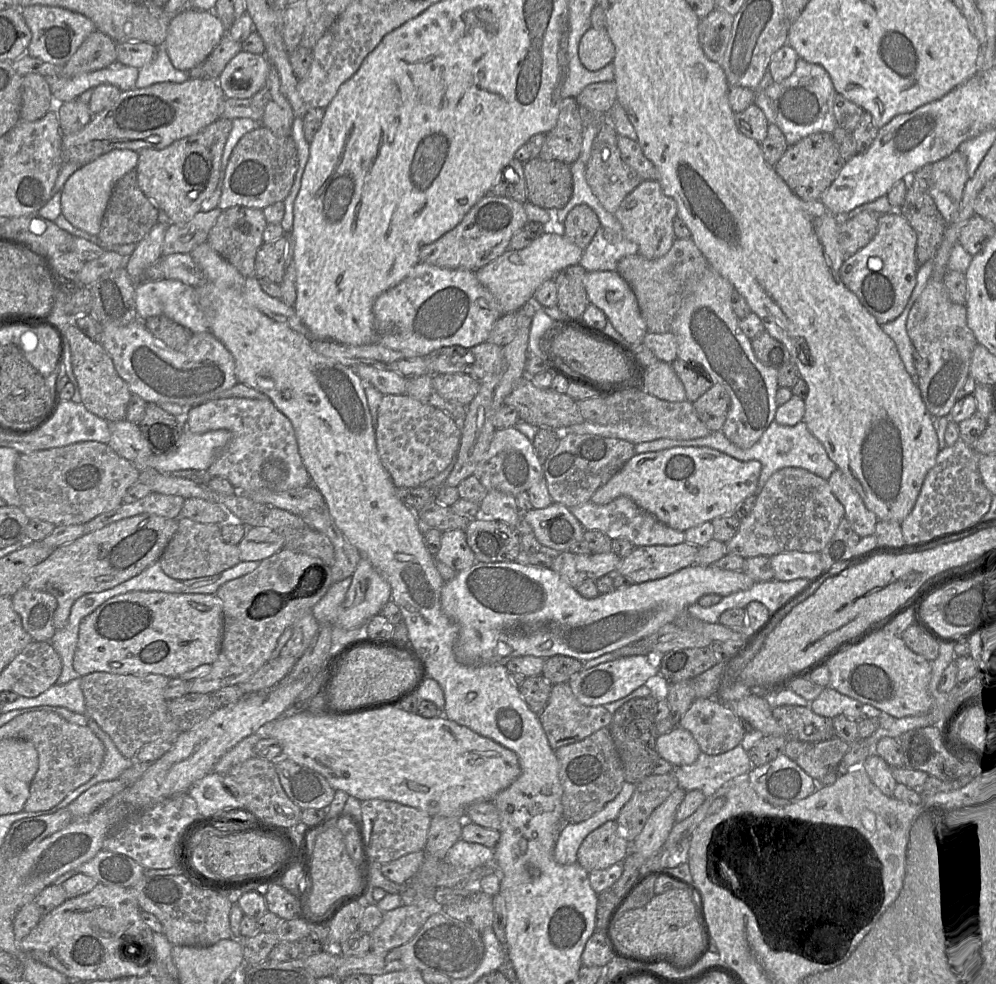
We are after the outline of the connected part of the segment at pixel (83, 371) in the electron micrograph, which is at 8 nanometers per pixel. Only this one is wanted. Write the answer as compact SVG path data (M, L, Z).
M71 322L63 327L71 353L72 370L81 395L81 403L96 416L108 422L125 419L131 392L117 373L113 361L100 342L91 340Z

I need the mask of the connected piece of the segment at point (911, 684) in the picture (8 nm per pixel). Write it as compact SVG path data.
M880 631L837 654L828 662L829 686L895 718L924 715L934 707L928 691L931 662L912 651L901 636Z

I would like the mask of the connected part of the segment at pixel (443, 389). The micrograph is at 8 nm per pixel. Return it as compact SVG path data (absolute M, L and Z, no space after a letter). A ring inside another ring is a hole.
M463 373L432 375L433 385L438 394L452 402L467 406L477 395L480 382Z

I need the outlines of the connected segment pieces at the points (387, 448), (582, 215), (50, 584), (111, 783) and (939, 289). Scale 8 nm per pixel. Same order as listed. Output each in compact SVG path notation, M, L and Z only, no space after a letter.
M406 394L383 395L375 421L378 456L396 488L414 488L443 472L455 458L461 431L444 411Z
M576 205L565 218L564 235L582 250L585 250L599 226L599 219L589 206Z
M139 514L113 522L73 542L56 547L52 554L31 571L26 588L50 593L57 600L56 630L65 627L73 603L81 596L111 589L158 562L178 528L178 519Z
M120 778L101 781L78 796L68 808L72 814L72 821L89 816L112 796L126 787Z
M943 277L929 278L908 314L906 330L916 352L928 361L926 375L916 378L928 412L933 418L949 416L969 376L971 356L978 342L968 327L965 305L950 300Z

